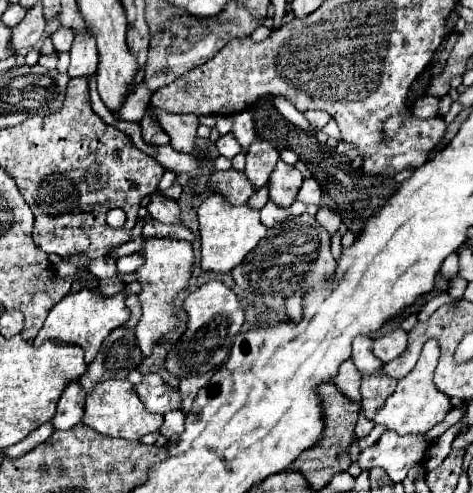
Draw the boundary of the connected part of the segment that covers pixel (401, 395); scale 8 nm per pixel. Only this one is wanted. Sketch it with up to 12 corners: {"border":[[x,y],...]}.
{"border":[[439,345],[417,365],[373,417],[399,435],[427,433],[451,409],[435,389]]}

